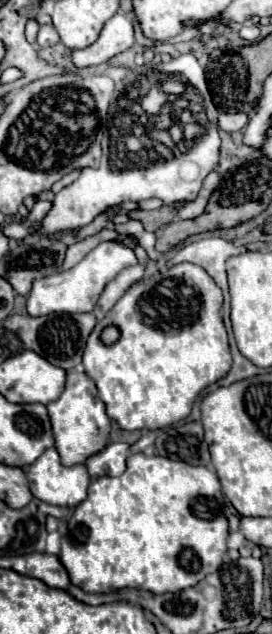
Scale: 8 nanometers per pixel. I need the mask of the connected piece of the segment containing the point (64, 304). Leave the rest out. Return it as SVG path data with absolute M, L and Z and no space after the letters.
M118 241L100 243L72 269L48 275L46 279L38 279L38 283L34 283L28 295L28 315L38 317L38 315L50 315L50 313L88 313L94 309L94 303L98 301L98 295L104 291L104 287L122 269L132 265L136 265L136 255L130 247Z

